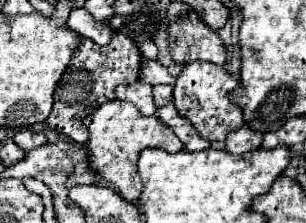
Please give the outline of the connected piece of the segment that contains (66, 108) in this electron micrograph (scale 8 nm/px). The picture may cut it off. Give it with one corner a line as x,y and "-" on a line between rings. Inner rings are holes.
114,31
112,41
106,47
100,47
98,43
80,37
78,49
74,51
70,65
66,67
62,79
56,85
54,91
54,107
50,117
46,119
46,125
74,143
86,143
86,127
82,125
82,119
90,115
90,111
98,109
102,103
114,99
114,89
120,83
134,83
138,81
140,71
140,51
132,39
128,39
124,33

